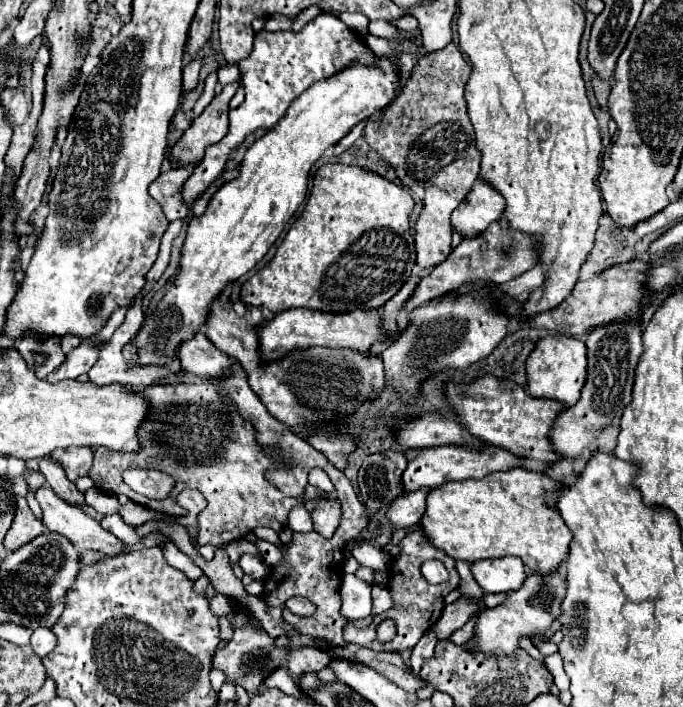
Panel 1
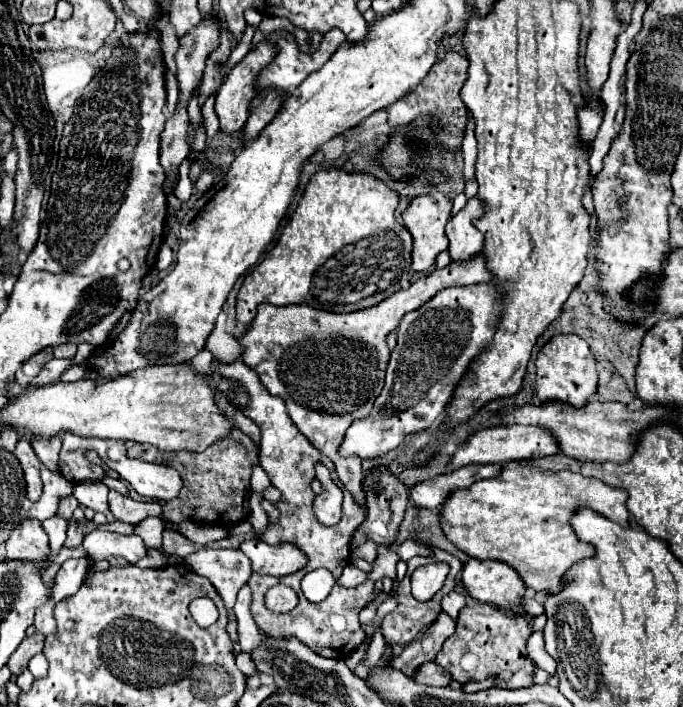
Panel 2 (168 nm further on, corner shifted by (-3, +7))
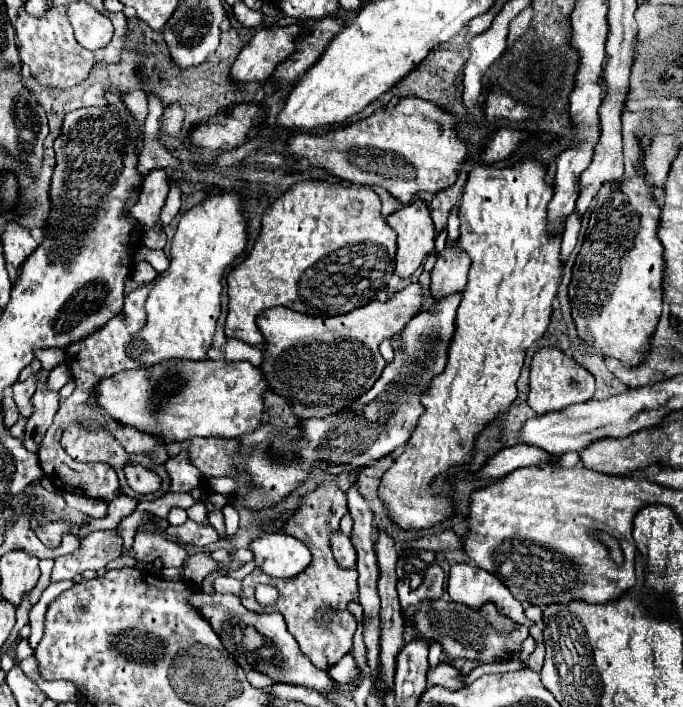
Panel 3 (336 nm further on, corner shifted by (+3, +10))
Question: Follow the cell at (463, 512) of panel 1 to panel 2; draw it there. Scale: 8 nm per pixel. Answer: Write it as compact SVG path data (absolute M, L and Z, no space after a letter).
M510 461L502 465L500 475L490 479L480 479L468 489L452 491L446 497L444 509L440 513L440 527L444 535L466 555L474 559L500 559L504 563L510 563L514 569L518 569L526 587L534 591L554 593L560 587L560 577L576 561L594 555L594 547L580 543L574 535L574 529L570 527L570 515L580 505L600 511L602 515L620 523L622 527L628 525L630 521L630 515L626 511L626 491L614 491L604 483L598 483L594 479L582 477L572 471L544 471L532 465L522 465L520 461Z

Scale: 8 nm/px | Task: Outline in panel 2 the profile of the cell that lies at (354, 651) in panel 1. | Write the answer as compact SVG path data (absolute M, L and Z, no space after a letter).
M430 661L430 663L424 663L422 667L418 667L418 671L414 671L414 681L418 681L418 683L424 683L424 685L440 685L440 687L446 687L450 681L452 681L452 677L450 677L450 673L444 669L444 667L440 667L438 663L434 663L434 661Z

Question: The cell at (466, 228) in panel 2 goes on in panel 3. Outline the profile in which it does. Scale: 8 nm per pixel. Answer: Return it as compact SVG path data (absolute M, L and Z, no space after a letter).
M456 242L452 248L444 248L438 256L436 266L430 272L430 294L434 304L450 294L462 294L468 282L468 268L470 260L456 250Z

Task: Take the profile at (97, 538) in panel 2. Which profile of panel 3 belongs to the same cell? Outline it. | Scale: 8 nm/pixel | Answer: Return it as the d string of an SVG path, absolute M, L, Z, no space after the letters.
M138 532L134 538L134 546L130 550L124 548L122 554L132 556L132 558L146 562L146 564L160 558L166 568L182 566L186 556L188 556L180 542L168 538L160 532Z

